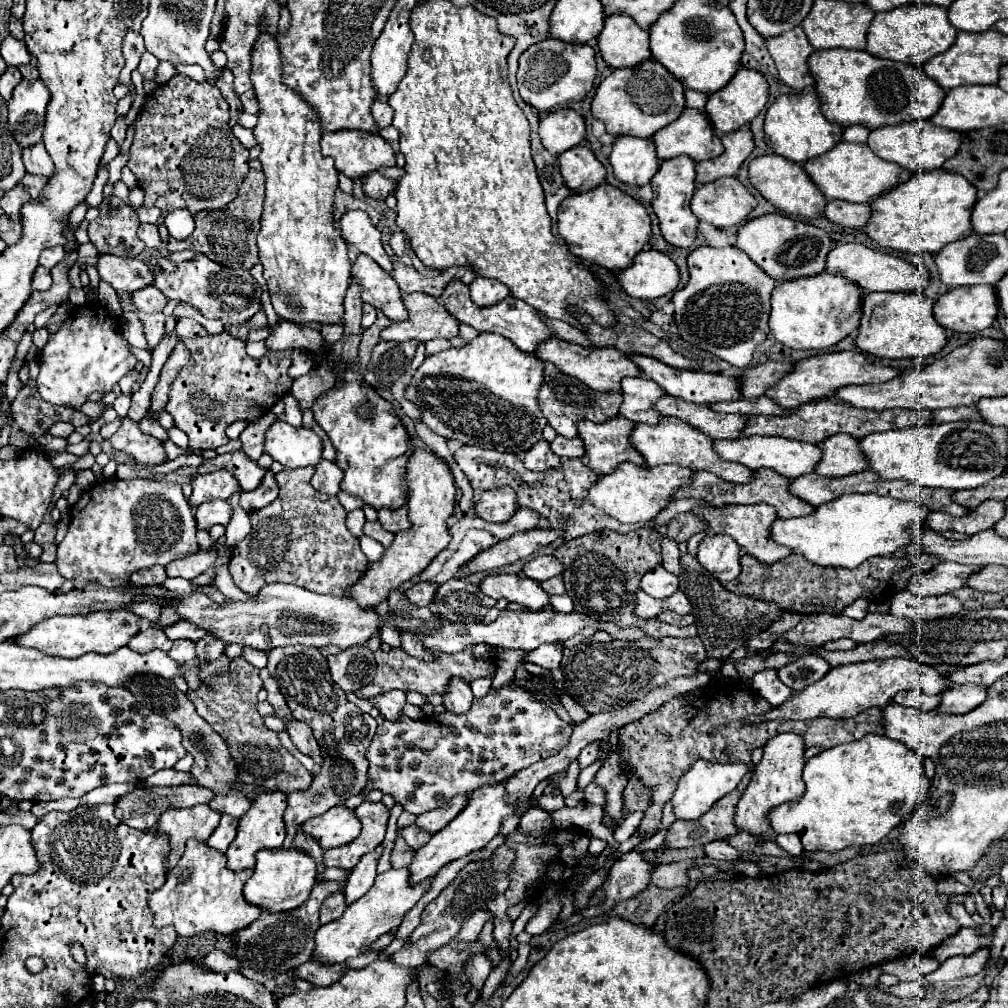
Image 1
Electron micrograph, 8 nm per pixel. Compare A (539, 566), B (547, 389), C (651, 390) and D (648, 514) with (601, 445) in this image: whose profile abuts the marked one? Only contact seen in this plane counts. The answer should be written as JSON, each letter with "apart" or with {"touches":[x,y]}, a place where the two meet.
{"A":"apart","B":{"touches":[592,421]},"C":{"touches":[627,418]},"D":{"touches":[620,463]}}

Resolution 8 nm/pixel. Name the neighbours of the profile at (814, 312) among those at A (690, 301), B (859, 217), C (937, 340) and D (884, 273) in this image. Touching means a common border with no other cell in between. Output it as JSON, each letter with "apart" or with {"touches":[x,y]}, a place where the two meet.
{"A":{"touches":[770,308]},"B":"apart","C":{"touches":[859,319]},"D":{"touches":[846,278]}}

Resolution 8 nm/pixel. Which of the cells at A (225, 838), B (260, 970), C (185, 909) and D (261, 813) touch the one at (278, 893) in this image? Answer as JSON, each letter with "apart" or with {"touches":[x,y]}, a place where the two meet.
{"A":"apart","B":{"touches":[294,907]},"C":{"touches":[245,898]},"D":{"touches":[264,849]}}

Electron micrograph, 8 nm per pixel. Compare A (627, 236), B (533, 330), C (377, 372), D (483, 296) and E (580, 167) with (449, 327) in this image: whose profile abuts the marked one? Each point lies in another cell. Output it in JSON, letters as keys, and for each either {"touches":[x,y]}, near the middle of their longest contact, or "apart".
{"A":"apart","B":{"touches":[447,310]},"C":{"touches":[399,341]},"D":"apart","E":"apart"}

